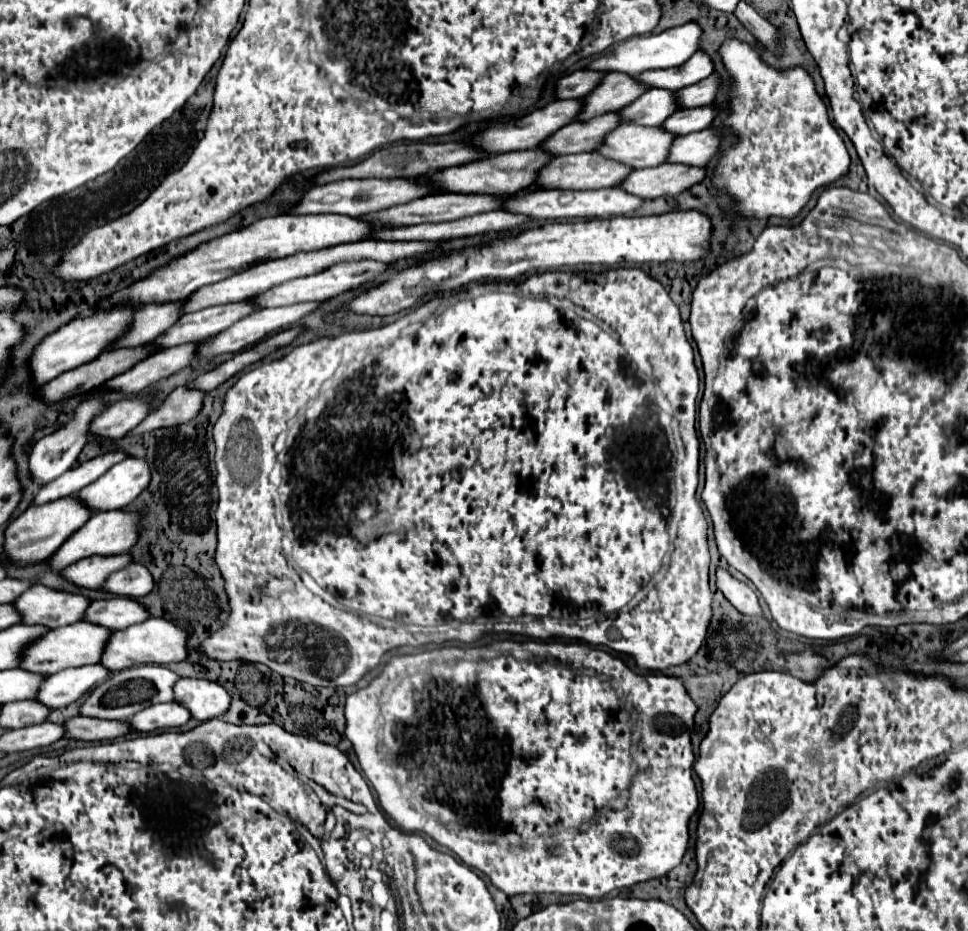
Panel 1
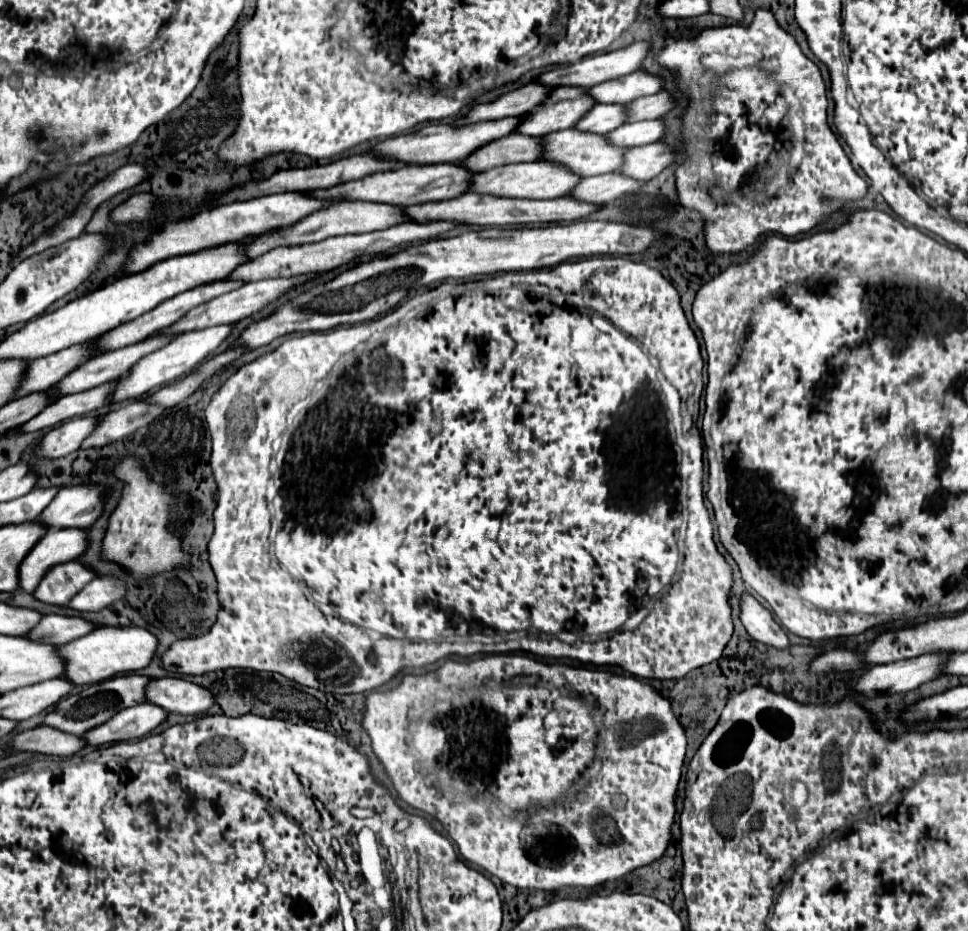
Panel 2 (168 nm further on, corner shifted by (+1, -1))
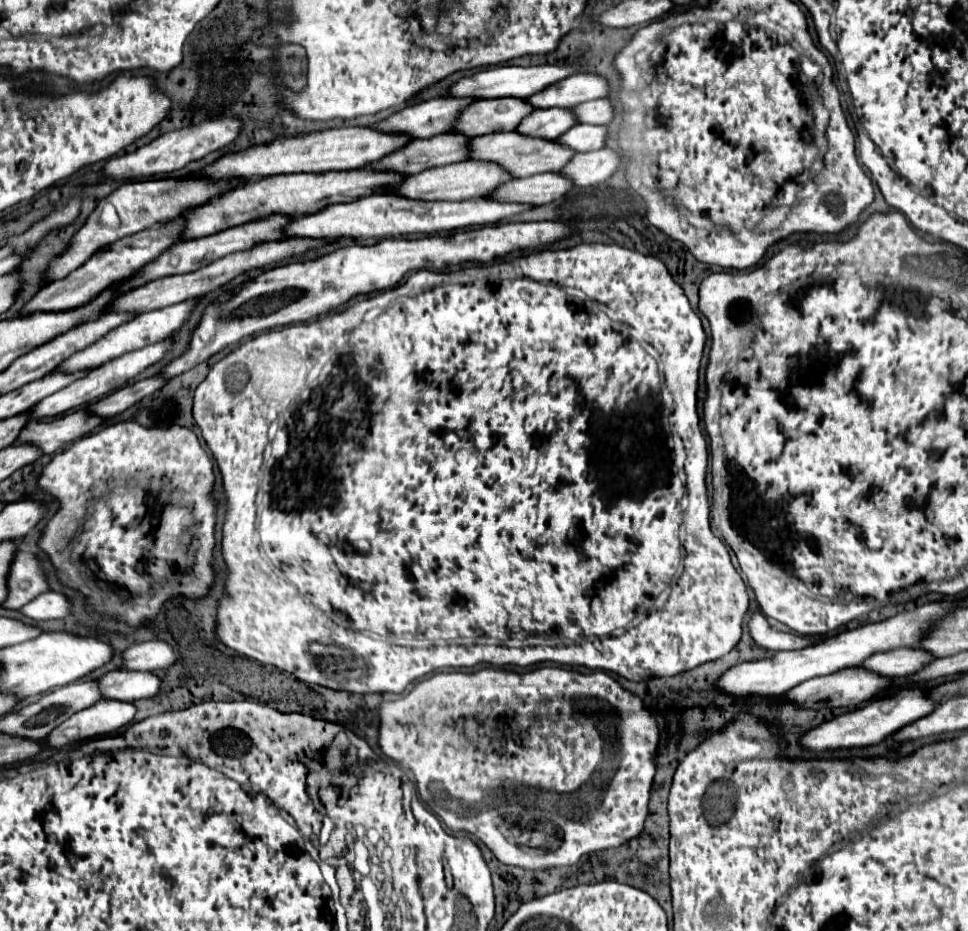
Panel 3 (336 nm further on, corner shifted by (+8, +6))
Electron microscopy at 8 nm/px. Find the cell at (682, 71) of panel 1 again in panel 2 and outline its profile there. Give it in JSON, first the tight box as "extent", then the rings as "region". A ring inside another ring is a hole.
{"extent":[586,72,664,104],"region":[[[632,72],[622,78],[592,86],[586,90],[586,94],[596,104],[628,104],[640,96],[656,94],[658,90],[662,90],[662,86],[664,80],[660,76],[652,76],[646,72]]]}

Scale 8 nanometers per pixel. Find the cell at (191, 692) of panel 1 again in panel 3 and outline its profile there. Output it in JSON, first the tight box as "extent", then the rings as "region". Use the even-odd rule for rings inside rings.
{"extent":[99,671,161,701],"region":[[[111,671],[99,679],[107,699],[135,701],[155,697],[161,691],[161,679],[145,671]]]}

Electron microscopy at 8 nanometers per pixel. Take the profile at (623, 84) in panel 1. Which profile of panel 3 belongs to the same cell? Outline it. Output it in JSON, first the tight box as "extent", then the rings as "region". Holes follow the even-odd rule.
{"extent":[453,97,535,137],"region":[[[515,97],[475,101],[471,107],[463,111],[453,129],[469,137],[499,131],[515,131],[517,125],[533,111],[535,107],[531,107],[531,103]]]}

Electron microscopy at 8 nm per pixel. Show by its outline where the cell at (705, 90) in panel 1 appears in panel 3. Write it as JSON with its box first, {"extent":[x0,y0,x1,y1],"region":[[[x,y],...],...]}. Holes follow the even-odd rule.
{"extent":[575,99,615,125],"region":[[[597,99],[587,101],[575,107],[575,115],[579,123],[591,123],[591,125],[607,125],[615,119],[615,105],[611,99]]]}

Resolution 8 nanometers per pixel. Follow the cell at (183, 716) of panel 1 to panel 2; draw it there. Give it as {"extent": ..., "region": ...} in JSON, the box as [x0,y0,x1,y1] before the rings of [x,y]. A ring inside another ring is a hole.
{"extent":[82,704,166,746],"region":[[[138,704],[126,710],[120,710],[108,722],[90,728],[82,734],[82,740],[88,746],[102,746],[112,742],[136,740],[150,734],[160,722],[166,720],[166,712],[154,704]]]}

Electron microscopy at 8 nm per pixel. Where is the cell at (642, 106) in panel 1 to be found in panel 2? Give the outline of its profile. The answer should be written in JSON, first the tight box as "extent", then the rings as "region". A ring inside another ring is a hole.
{"extent":[576,106,624,134],"region":[[[594,106],[590,108],[578,122],[576,130],[592,132],[592,134],[606,134],[624,124],[624,106]]]}

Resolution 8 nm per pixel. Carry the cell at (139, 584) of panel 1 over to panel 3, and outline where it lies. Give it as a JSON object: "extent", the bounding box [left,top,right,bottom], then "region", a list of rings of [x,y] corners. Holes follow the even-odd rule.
{"extent":[21,591,71,621],"region":[[[47,591],[39,597],[35,597],[31,603],[27,603],[21,613],[35,619],[35,621],[47,621],[47,619],[63,619],[71,613],[71,599],[63,593]]]}

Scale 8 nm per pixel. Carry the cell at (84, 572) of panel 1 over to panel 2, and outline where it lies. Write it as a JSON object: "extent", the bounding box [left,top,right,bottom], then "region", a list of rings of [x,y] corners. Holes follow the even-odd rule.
{"extent":[34,562,94,606],"region":[[[80,562],[58,564],[46,572],[42,582],[34,590],[34,598],[44,604],[64,606],[64,602],[70,602],[70,598],[78,594],[78,590],[82,590],[92,578],[94,572]]]}

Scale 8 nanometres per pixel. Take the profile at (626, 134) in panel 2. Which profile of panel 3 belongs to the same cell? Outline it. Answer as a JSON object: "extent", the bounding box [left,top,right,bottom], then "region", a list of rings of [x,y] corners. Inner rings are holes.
{"extent":[559,125,609,151],"region":[[[577,125],[571,127],[571,131],[567,131],[565,135],[559,137],[559,143],[569,145],[575,151],[595,151],[605,147],[605,141],[609,137],[609,129],[605,125]]]}

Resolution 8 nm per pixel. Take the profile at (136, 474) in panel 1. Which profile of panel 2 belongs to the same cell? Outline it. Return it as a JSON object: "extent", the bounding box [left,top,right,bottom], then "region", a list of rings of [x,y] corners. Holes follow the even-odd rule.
{"extent":[36,486,102,530],"region":[[[72,486],[62,488],[58,498],[54,498],[42,514],[36,518],[48,530],[62,528],[88,528],[100,514],[102,488],[98,486]]]}

